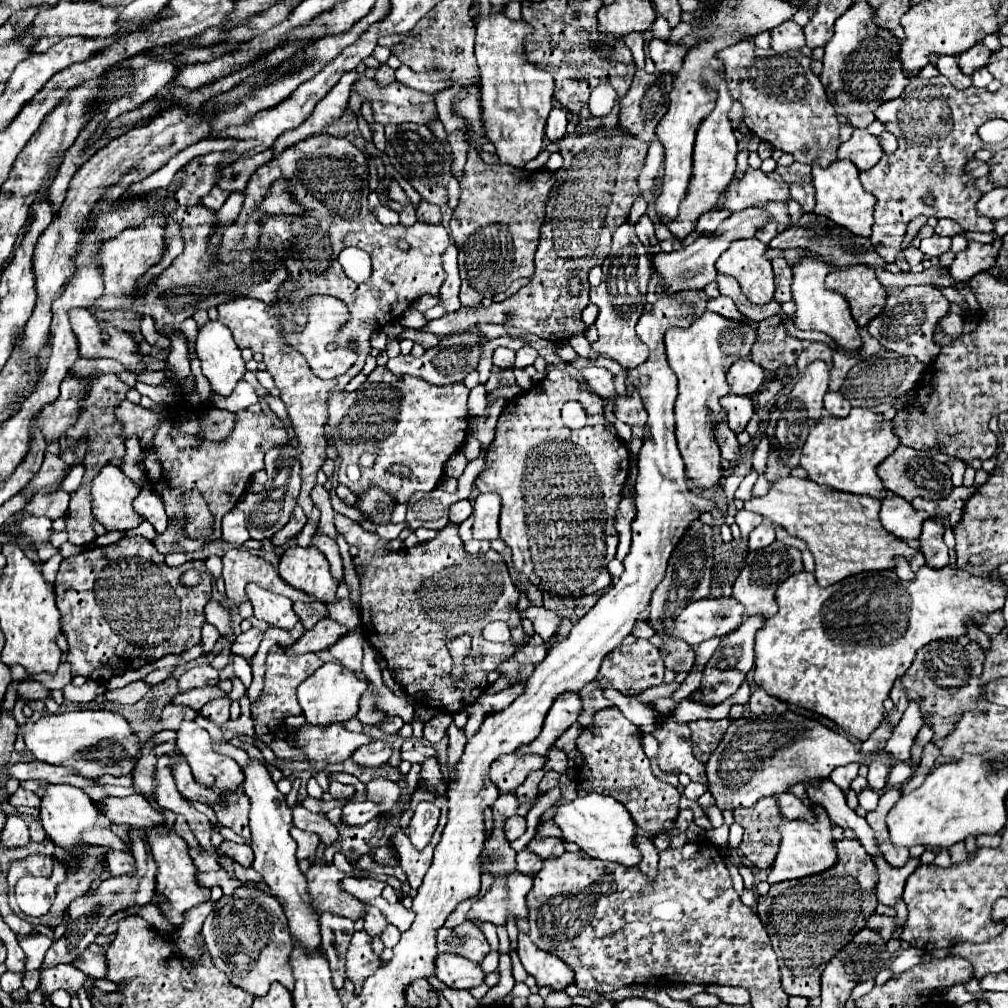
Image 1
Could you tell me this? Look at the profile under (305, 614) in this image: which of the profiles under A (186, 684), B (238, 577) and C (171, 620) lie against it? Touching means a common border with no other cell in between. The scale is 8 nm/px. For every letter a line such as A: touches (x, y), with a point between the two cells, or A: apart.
A: apart
B: touches (303, 601)
C: apart

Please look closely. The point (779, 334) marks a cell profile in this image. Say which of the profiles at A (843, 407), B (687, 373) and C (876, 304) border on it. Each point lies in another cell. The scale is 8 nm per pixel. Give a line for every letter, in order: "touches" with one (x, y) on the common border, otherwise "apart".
A: apart
B: touches (754, 340)
C: apart

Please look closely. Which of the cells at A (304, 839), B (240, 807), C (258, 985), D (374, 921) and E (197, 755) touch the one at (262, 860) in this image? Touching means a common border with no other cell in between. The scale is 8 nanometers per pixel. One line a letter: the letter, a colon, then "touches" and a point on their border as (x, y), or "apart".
A: touches (294, 841)
B: touches (249, 814)
C: touches (284, 915)
D: apart
E: touches (243, 776)

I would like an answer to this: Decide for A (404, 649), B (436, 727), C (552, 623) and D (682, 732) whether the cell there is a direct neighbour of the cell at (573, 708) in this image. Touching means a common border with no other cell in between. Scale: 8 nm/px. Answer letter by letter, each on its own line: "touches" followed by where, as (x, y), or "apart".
A: apart
B: apart
C: apart
D: apart

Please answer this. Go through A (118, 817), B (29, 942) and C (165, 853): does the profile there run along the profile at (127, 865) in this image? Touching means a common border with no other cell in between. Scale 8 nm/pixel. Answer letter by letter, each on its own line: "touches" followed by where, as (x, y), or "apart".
A: apart
B: apart
C: apart

